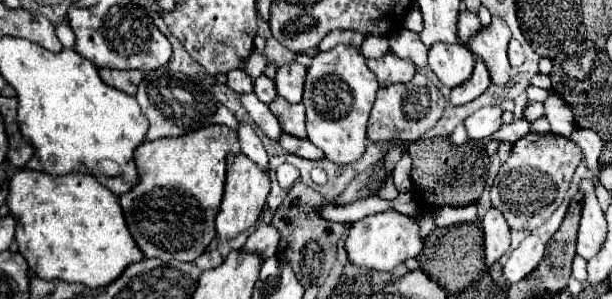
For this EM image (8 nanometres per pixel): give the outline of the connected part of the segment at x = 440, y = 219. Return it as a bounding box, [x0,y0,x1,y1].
[435,204,477,226]

